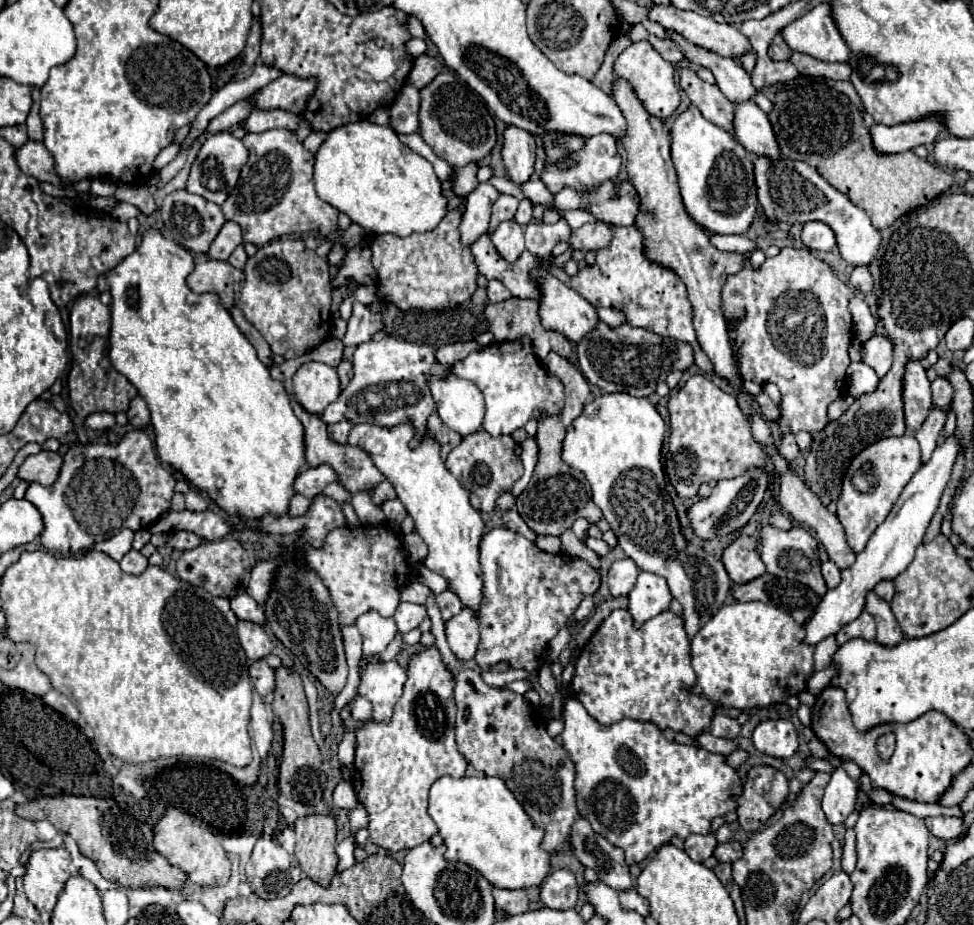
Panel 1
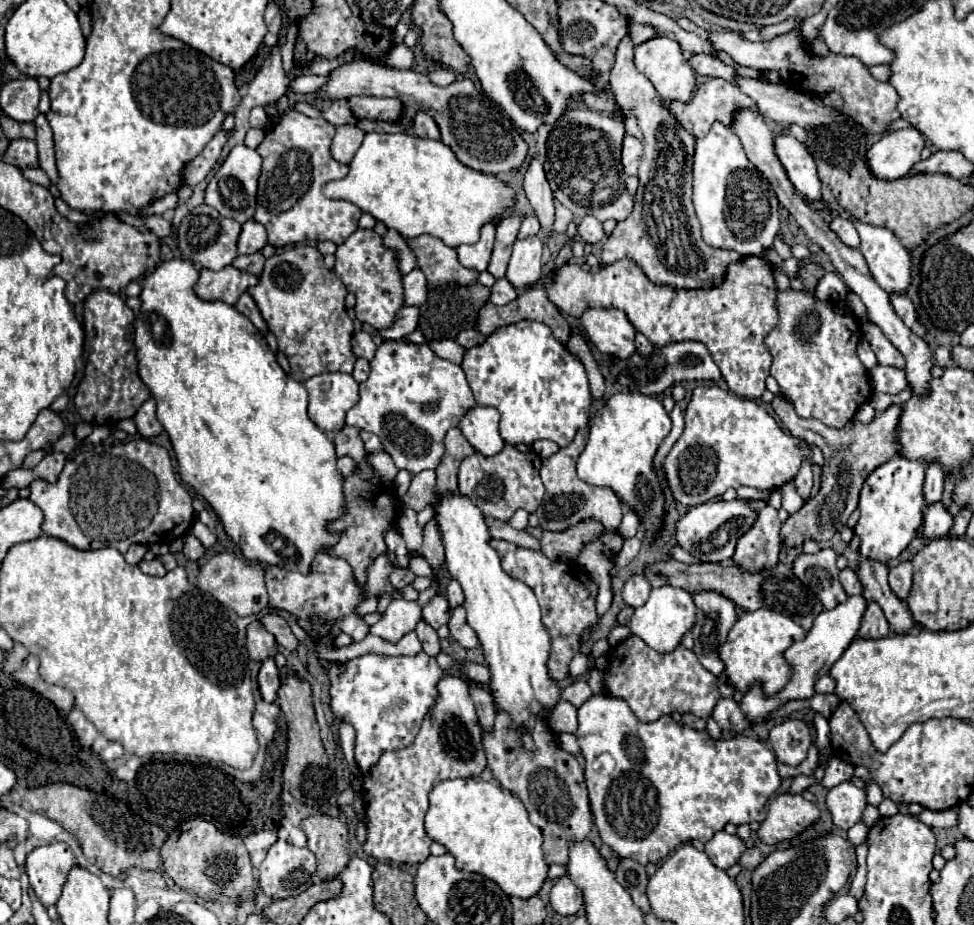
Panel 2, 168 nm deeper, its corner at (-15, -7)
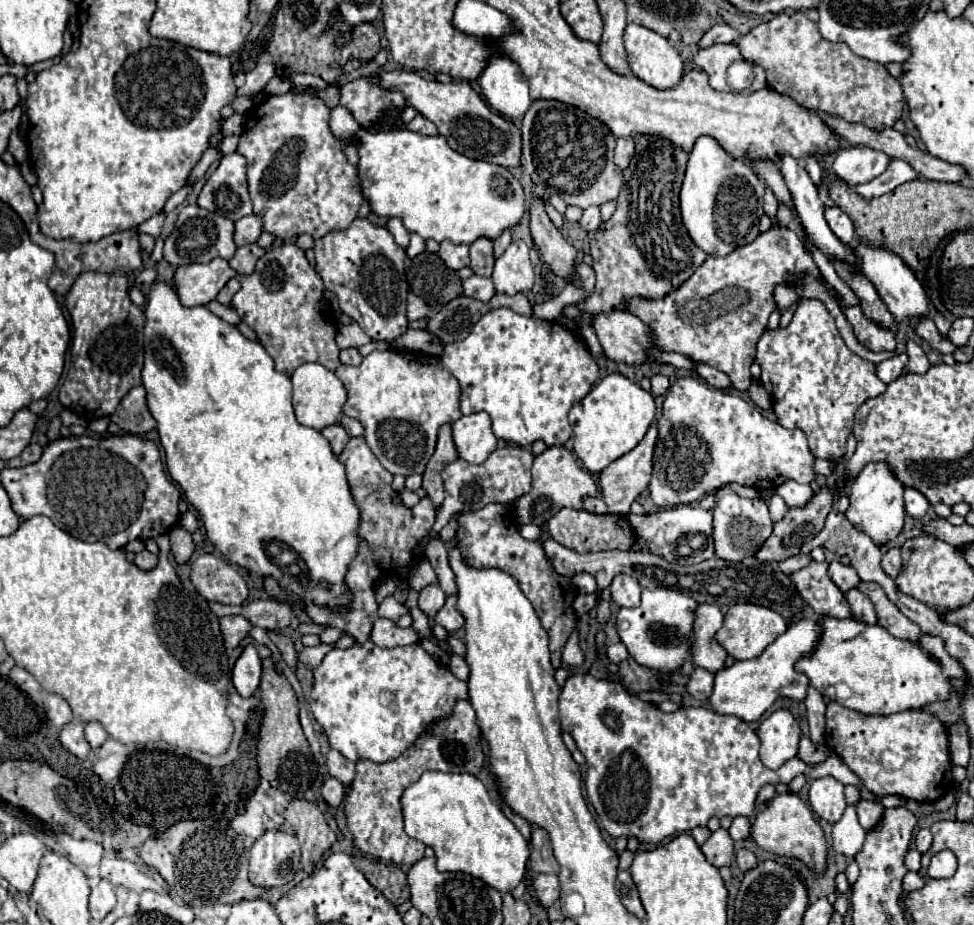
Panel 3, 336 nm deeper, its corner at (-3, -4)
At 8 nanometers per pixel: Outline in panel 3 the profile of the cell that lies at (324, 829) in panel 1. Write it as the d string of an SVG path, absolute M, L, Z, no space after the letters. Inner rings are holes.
M298 798L292 800L284 810L284 820L288 820L300 840L304 872L312 874L322 854L336 842L336 834L326 824L324 814L316 806L316 802Z

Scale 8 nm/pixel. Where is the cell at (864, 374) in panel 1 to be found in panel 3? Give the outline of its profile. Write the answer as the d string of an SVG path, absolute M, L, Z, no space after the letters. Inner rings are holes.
M902 352L902 354L898 354L898 356L892 356L892 358L884 360L884 362L880 362L880 364L876 366L876 374L878 374L878 378L880 378L882 382L888 384L888 382L896 380L896 378L902 374L906 362L908 362L908 354Z

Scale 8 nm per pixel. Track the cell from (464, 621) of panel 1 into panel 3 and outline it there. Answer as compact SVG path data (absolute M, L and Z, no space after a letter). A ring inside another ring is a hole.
M456 594L446 598L446 604L438 610L438 614L434 616L434 622L444 626L448 632L456 632L458 628L464 626L464 616L456 610Z

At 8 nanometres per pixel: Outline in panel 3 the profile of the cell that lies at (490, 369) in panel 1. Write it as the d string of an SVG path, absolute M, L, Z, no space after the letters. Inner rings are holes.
M510 308L490 310L478 320L478 324L462 342L444 346L442 364L460 382L462 414L466 416L478 410L488 412L496 438L518 446L528 446L536 440L546 442L546 446L564 446L572 436L568 410L594 388L600 374L596 358L590 354L584 342L572 334L572 330L554 320L550 322L516 314Z

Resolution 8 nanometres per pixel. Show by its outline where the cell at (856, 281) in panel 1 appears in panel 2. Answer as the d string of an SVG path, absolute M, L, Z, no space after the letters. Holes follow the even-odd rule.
M888 293L888 295L890 295L890 303L892 303L892 307L894 307L896 315L904 321L904 325L908 325L914 333L924 335L924 331L926 331L926 329L918 323L912 301L910 301L904 293Z

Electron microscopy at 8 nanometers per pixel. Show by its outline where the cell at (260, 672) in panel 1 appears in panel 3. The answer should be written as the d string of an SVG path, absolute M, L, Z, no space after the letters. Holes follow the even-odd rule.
M248 644L232 668L232 684L238 690L238 694L244 698L252 696L260 684L260 674L262 674L260 656L256 648Z

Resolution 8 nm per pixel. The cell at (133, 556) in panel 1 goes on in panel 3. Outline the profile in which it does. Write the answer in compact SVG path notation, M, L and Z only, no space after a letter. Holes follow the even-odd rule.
M142 550L136 554L136 560L134 564L140 568L140 570L152 570L156 564L158 564L158 556L148 552L148 550Z

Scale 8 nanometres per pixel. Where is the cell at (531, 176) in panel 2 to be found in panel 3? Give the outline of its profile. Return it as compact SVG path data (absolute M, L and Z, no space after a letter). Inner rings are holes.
M540 196L532 202L530 208L530 230L534 244L540 250L540 258L546 262L548 270L558 278L572 282L578 252L572 244L568 244L568 240L564 240L564 236L552 224Z

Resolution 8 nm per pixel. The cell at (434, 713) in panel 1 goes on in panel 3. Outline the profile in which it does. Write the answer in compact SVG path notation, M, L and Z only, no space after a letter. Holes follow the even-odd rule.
M460 700L454 708L452 718L438 722L436 728L432 728L426 736L418 740L416 746L410 746L396 760L386 764L356 760L356 776L344 802L346 822L350 832L354 834L356 848L384 862L412 866L414 862L424 858L426 846L404 832L402 806L400 806L402 792L412 782L416 782L426 770L468 772L478 776L482 766L484 766L484 752L480 746L480 726L476 722L476 712L472 710L472 704L468 700Z

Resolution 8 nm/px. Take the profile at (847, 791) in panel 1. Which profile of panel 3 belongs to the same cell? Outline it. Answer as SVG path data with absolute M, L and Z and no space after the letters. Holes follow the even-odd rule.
M824 776L824 778L816 778L810 784L810 792L808 792L808 800L812 810L828 820L830 824L838 822L844 814L846 808L846 800L844 800L844 784L836 782L832 776Z

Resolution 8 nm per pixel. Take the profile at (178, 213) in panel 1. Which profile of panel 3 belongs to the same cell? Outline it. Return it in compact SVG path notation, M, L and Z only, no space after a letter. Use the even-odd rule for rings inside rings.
M184 206L180 210L180 216L176 220L172 234L164 242L164 258L172 266L182 266L182 264L192 264L192 262L210 262L216 256L230 260L234 252L236 252L234 222L218 214L212 214L200 206Z

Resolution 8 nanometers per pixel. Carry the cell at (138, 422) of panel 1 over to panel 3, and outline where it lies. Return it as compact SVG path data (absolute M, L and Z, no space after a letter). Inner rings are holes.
M134 386L120 402L116 412L110 416L114 424L130 434L146 434L156 428L156 420L152 418L146 406L146 390L144 386Z

